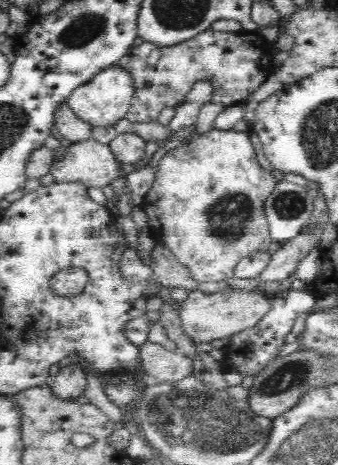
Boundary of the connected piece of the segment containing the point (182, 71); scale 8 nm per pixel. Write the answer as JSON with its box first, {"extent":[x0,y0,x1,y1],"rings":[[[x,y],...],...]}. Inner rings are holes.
{"extent":[117,27,273,123],"rings":[[[211,27],[197,33],[190,39],[174,45],[160,45],[147,41],[136,47],[131,47],[118,59],[117,63],[126,66],[134,76],[135,92],[128,107],[125,118],[131,122],[154,123],[157,121],[161,110],[166,107],[176,107],[179,101],[186,95],[192,84],[198,80],[208,80],[213,87],[210,101],[224,106],[248,100],[248,97],[264,83],[273,68],[273,56],[267,48],[267,40],[259,33],[248,32],[238,29],[236,32],[213,30]]]}

